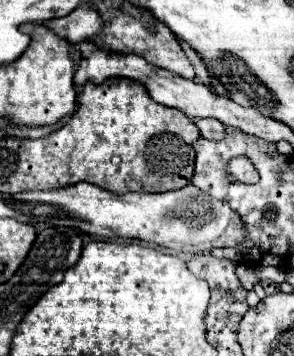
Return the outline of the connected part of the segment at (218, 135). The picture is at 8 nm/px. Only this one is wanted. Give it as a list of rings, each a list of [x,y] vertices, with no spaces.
[[[194,119],[196,127],[200,129],[200,135],[212,141],[222,141],[226,137],[226,125],[218,119]]]

